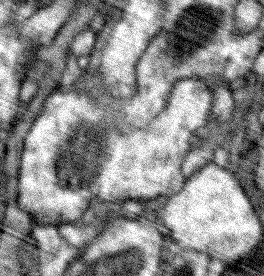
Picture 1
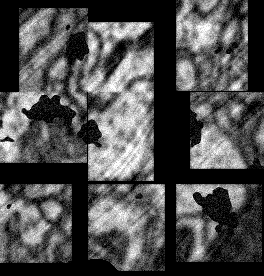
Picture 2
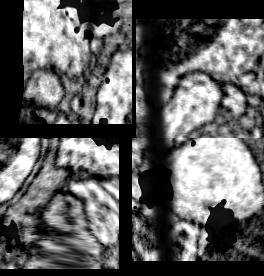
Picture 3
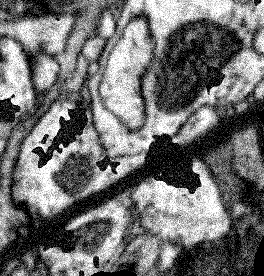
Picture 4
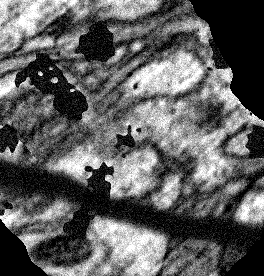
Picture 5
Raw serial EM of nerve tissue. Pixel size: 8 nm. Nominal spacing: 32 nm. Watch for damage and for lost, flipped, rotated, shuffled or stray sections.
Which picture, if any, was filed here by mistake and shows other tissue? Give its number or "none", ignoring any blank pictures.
none

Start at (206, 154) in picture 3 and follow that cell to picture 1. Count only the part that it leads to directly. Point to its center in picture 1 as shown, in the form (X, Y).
(212, 216)

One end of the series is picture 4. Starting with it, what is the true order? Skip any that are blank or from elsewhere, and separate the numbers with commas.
4, 3, 1, 2, 5

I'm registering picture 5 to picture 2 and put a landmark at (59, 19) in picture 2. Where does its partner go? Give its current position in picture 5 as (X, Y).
(151, 16)

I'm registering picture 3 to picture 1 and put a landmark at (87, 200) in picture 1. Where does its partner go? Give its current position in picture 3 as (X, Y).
(140, 153)

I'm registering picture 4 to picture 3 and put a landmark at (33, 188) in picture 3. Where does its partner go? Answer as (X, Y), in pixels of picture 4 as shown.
(1, 230)

